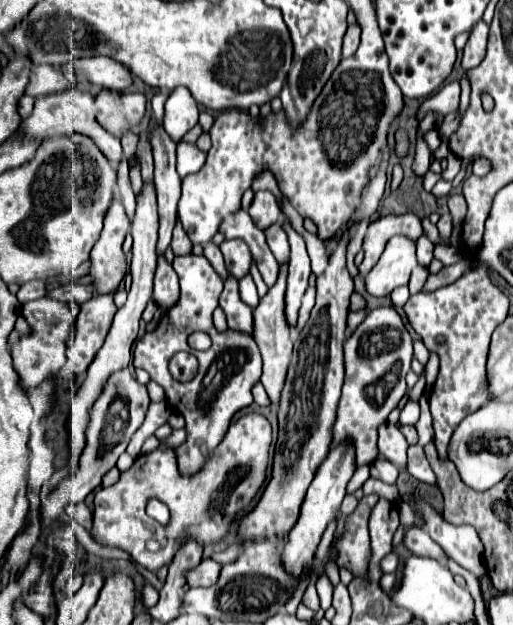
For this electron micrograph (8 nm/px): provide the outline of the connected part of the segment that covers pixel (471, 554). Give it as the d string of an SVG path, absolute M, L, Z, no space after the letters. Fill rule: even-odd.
M422 503L416 507L422 509L426 517L426 527L430 537L442 545L452 561L456 561L460 567L470 571L474 577L484 577L486 567L484 567L484 545L478 537L478 531L472 525L450 525L446 523L430 505Z

